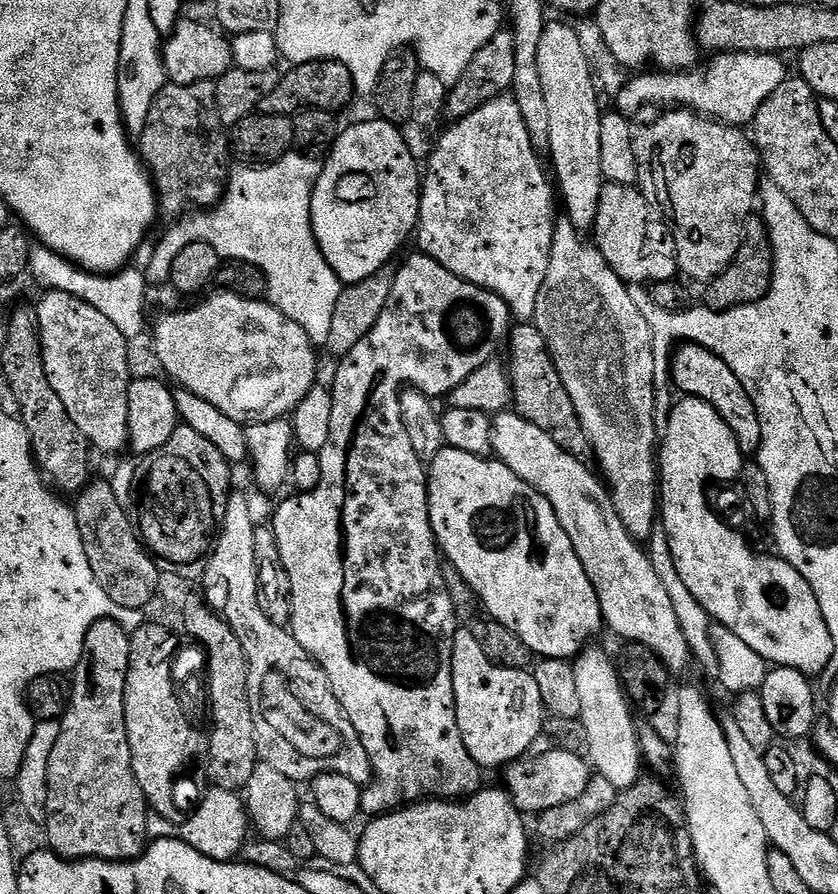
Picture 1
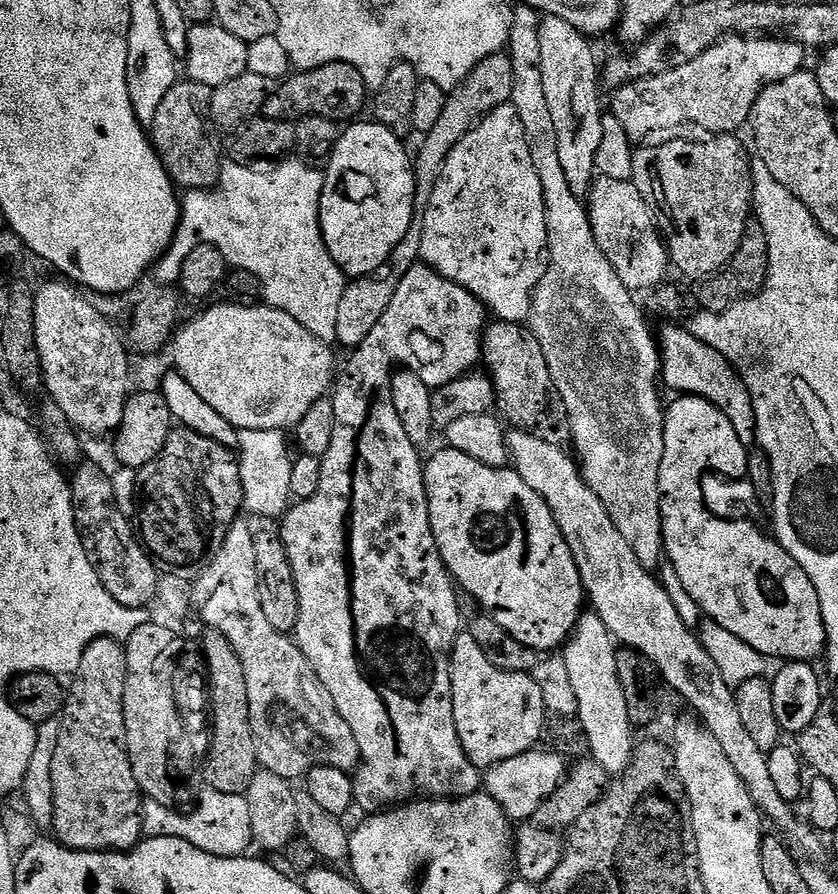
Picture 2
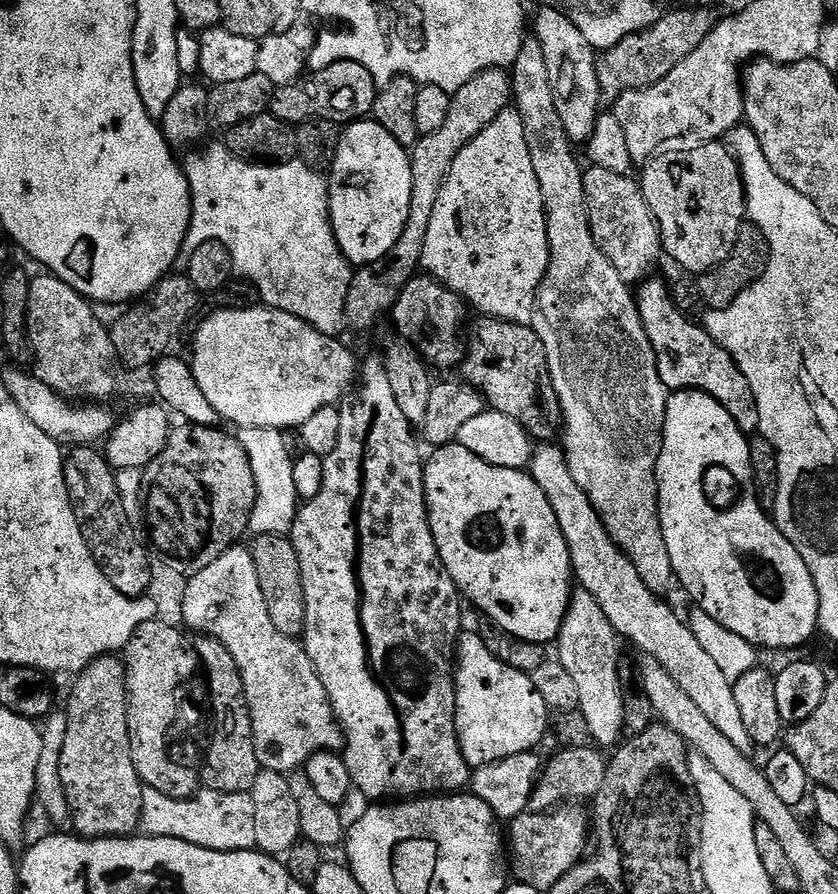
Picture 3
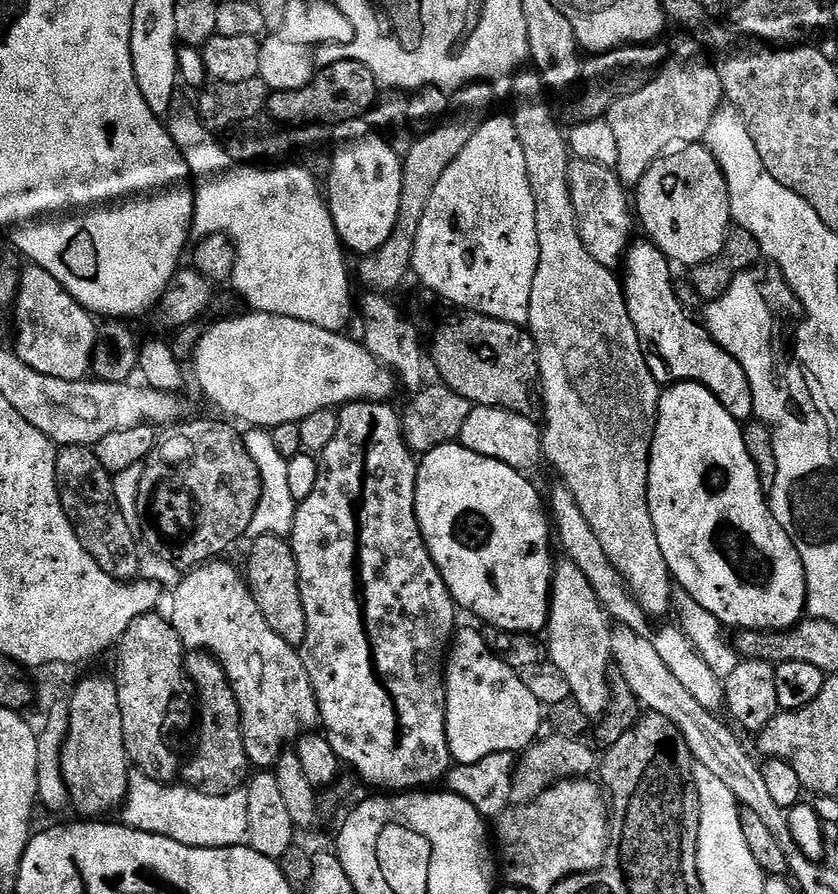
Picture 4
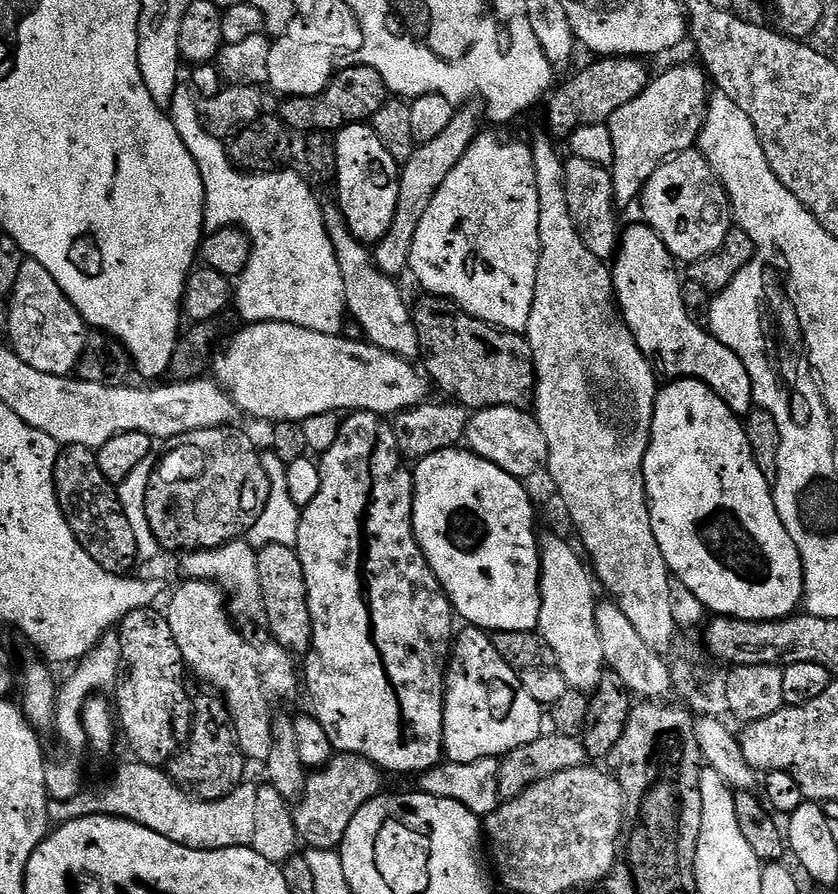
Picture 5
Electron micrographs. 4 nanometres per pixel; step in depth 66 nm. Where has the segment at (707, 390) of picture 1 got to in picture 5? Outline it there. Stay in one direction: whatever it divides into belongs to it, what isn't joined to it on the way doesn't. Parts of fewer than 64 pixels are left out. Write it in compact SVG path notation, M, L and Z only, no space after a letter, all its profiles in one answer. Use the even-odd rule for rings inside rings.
M637 222L637 224L632 224L629 228L625 227L623 229L619 245L616 249L616 254L614 257L614 263L611 265L612 270L612 284L616 288L616 303L620 305L620 315L624 317L626 326L634 334L634 338L638 342L638 346L642 350L642 354L648 357L652 361L655 371L662 375L666 374L667 379L693 379L702 381L714 394L718 394L718 398L722 398L722 402L726 402L726 406L732 411L736 416L744 418L747 417L748 413L753 411L754 401L752 399L752 383L750 382L750 374L746 371L746 366L736 354L734 350L730 350L726 346L722 346L722 342L718 342L716 336L712 335L709 331L705 330L705 327L701 324L698 325L694 319L691 312L688 312L687 306L682 302L682 276L680 278L679 274L676 273L676 268L678 268L677 261L672 259L670 250L666 250L666 246L662 242L662 238L658 238L658 234L649 228L647 224L643 222Z

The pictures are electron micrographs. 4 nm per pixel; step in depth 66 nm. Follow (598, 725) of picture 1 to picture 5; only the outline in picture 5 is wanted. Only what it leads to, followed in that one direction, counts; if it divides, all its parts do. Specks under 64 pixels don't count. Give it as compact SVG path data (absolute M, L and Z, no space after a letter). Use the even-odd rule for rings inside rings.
M547 535L539 537L542 610L538 631L546 646L554 650L555 667L562 678L566 678L569 689L592 694L600 687L600 679L606 670L596 617L598 584L585 557L579 551L576 553L565 537Z

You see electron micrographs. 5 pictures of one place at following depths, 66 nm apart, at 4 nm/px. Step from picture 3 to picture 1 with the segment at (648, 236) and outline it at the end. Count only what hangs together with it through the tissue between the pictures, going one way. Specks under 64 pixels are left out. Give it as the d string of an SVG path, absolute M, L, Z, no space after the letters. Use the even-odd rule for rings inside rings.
M605 183L598 198L594 235L595 246L602 258L606 258L610 270L614 270L614 274L618 274L618 278L622 278L625 284L651 286L663 280L677 279L676 243L672 230L657 215L654 206L639 187Z

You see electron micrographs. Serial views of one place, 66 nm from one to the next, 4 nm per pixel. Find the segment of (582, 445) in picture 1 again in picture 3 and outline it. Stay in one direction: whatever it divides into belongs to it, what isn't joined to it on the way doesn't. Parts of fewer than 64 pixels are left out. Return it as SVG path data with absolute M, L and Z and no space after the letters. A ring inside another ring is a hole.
M476 318L470 328L471 324L466 332L462 361L463 383L478 389L491 411L514 418L514 422L521 424L533 441L555 441L562 424L560 403L546 362L546 346L542 346L542 338L538 338L536 329L491 318Z

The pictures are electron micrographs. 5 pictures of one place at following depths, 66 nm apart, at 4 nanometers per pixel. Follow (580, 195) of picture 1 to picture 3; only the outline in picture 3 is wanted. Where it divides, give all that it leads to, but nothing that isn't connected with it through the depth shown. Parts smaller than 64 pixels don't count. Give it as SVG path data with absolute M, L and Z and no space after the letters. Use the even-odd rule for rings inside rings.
M540 8L536 16L534 37L541 44L542 55L546 60L550 90L553 92L554 107L562 120L562 127L573 145L587 145L590 134L594 134L596 119L599 118L601 76L596 73L597 49L582 38L582 30L553 8Z

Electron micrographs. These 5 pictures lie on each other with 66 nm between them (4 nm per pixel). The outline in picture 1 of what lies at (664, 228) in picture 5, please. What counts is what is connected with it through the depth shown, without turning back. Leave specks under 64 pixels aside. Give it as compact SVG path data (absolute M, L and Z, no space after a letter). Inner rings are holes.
M664 110L657 116L660 117L653 124L646 125L641 132L639 129L634 135L634 154L638 158L638 174L640 175L638 187L643 192L644 197L658 209L659 215L672 230L672 237L676 243L676 262L679 271L683 275L685 272L692 280L707 282L713 280L718 274L722 274L726 270L726 266L730 266L730 262L738 254L738 246L744 233L744 223L748 221L749 216L753 215L758 204L758 193L762 179L760 153L757 152L749 133L731 124L721 124L718 120L709 120L707 116L699 115L691 110Z

